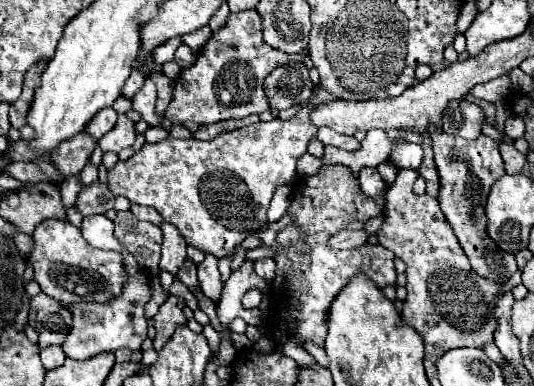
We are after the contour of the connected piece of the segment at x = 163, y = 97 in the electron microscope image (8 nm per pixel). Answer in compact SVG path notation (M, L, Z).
M151 71L149 79L157 87L157 111L159 111L159 115L163 115L171 101L171 95L173 95L173 81L169 77L165 77L161 71Z

